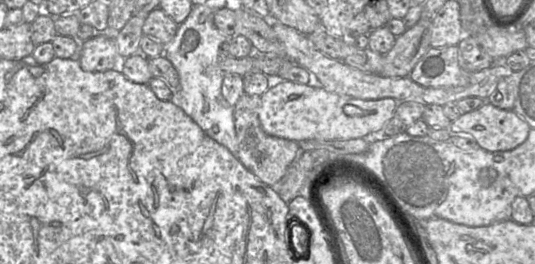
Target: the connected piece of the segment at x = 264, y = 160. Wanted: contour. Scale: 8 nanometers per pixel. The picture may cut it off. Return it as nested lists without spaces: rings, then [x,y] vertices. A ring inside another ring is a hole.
[[[244,93],[233,107],[235,132],[238,140],[236,157],[262,182],[274,186],[300,154],[300,146],[297,141],[271,136],[264,132],[258,118],[260,104],[261,96]]]

